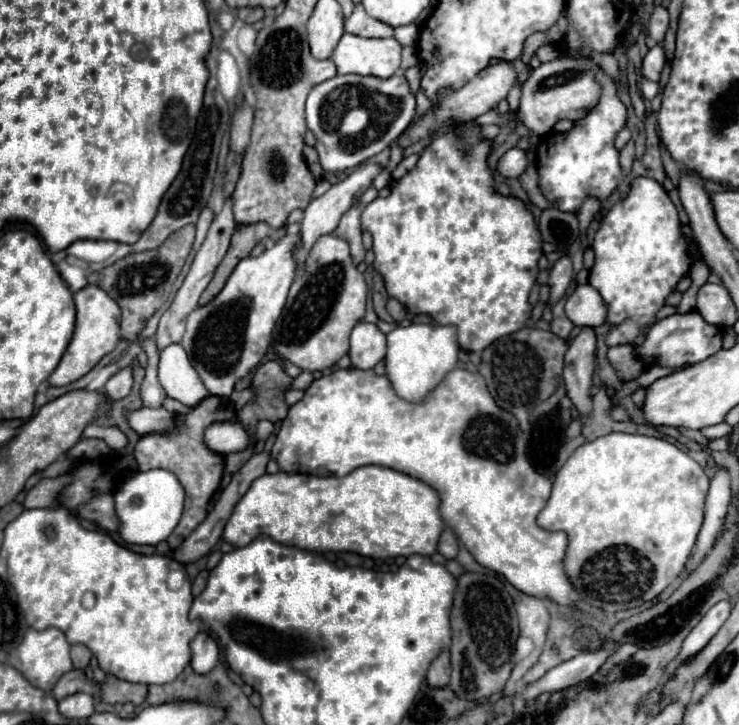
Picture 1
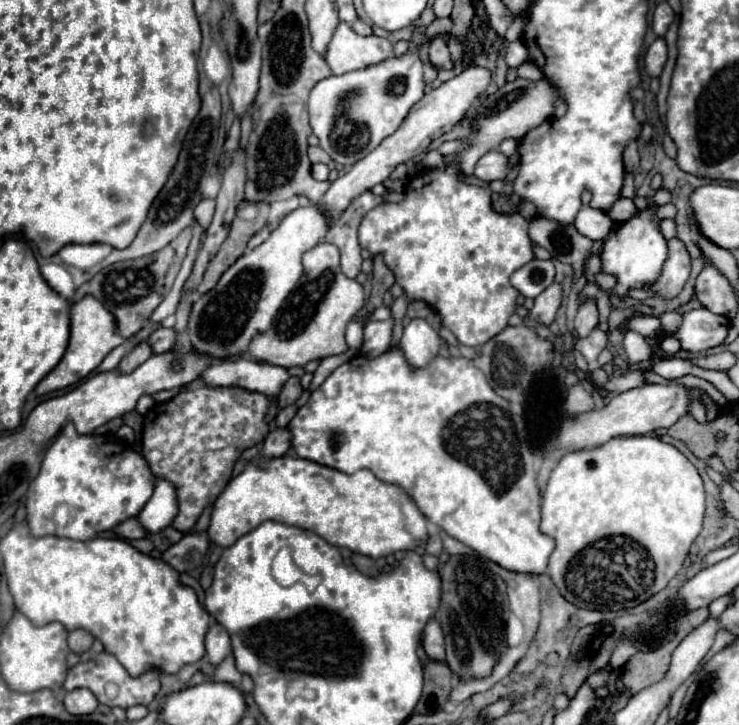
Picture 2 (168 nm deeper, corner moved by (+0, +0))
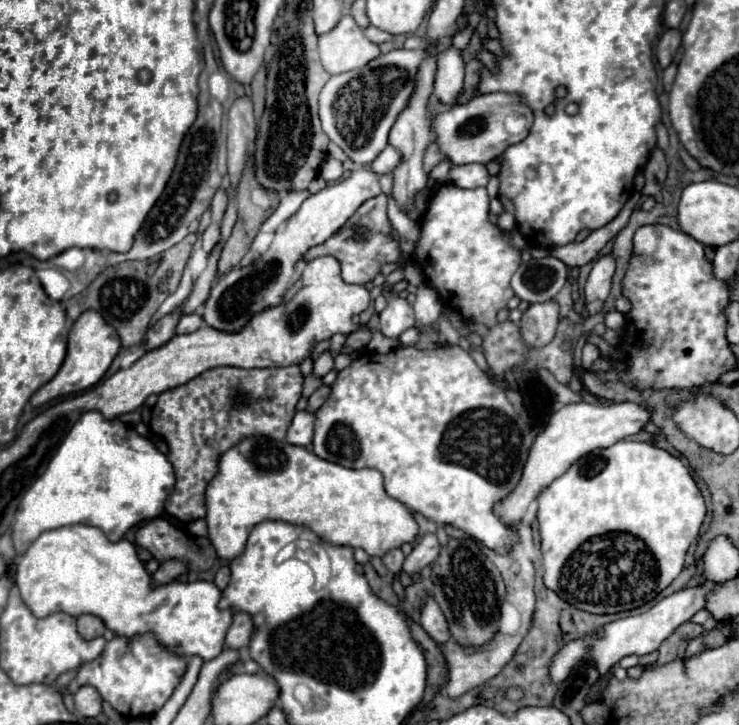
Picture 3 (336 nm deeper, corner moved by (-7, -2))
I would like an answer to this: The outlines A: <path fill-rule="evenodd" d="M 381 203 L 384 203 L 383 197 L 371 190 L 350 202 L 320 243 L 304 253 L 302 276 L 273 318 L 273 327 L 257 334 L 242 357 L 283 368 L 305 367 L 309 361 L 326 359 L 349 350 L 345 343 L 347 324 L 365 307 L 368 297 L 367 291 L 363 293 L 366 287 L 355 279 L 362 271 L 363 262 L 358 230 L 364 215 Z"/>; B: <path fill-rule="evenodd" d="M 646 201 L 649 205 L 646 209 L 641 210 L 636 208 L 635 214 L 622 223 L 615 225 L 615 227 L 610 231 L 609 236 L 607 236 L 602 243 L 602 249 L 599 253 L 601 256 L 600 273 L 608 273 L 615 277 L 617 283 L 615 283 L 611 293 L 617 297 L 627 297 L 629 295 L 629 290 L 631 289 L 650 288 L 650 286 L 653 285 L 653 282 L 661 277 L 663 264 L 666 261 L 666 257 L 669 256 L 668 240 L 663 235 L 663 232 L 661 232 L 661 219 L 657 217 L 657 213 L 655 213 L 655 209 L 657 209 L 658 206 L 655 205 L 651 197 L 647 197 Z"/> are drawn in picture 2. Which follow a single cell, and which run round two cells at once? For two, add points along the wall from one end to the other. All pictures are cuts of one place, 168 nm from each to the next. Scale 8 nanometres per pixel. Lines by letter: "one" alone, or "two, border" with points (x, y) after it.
A: two, border (323, 239), (332, 242), (337, 247), (340, 269), (347, 276), (354, 279)
B: one

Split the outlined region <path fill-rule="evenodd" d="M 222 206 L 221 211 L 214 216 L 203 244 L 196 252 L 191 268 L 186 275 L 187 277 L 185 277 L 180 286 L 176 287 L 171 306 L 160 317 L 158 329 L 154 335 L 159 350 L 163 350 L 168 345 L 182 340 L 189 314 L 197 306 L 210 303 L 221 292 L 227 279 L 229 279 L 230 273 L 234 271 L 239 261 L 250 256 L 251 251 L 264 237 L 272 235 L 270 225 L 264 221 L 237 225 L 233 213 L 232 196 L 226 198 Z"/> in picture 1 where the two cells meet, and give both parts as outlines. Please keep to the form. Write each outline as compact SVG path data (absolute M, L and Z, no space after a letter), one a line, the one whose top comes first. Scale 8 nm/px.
M230 196L224 201L221 211L214 216L213 222L209 226L206 238L203 244L196 252L191 268L187 273L184 281L180 286L176 287L174 298L171 306L165 310L158 323L158 329L155 332L154 339L159 347L159 350L165 349L168 345L178 343L182 340L183 334L186 331L186 321L199 304L201 294L205 292L207 285L212 281L215 271L221 263L221 260L227 254L230 247L230 241L237 226L233 213L233 198Z
M260 221L252 224L238 224L230 241L230 247L227 254L219 263L212 281L207 285L205 292L199 298L198 306L207 305L217 296L225 286L229 275L234 271L235 266L241 259L250 256L251 251L255 248L264 237L271 236L272 229L268 223Z

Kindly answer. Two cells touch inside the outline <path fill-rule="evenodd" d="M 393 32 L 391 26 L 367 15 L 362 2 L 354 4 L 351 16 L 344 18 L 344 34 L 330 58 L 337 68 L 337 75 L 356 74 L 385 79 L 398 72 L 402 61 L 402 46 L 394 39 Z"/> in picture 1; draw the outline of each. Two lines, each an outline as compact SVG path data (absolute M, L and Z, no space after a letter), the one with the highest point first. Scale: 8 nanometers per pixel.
M359 2L354 4L351 16L344 18L344 32L366 38L387 38L394 35L394 28L367 15L362 2Z
M344 32L331 58L337 75L391 77L400 70L402 46L393 36L366 38Z

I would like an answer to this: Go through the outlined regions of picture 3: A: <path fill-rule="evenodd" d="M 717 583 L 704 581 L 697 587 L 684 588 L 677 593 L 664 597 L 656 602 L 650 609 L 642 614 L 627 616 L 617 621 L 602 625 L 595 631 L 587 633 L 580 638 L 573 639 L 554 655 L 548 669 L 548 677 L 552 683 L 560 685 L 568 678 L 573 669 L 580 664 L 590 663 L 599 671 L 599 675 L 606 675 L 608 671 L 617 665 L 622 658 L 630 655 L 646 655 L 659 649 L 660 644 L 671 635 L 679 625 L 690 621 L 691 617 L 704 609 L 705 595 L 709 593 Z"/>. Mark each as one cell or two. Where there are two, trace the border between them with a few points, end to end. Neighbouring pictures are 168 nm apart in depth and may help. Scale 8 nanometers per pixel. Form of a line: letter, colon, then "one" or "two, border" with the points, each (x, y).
A: one

